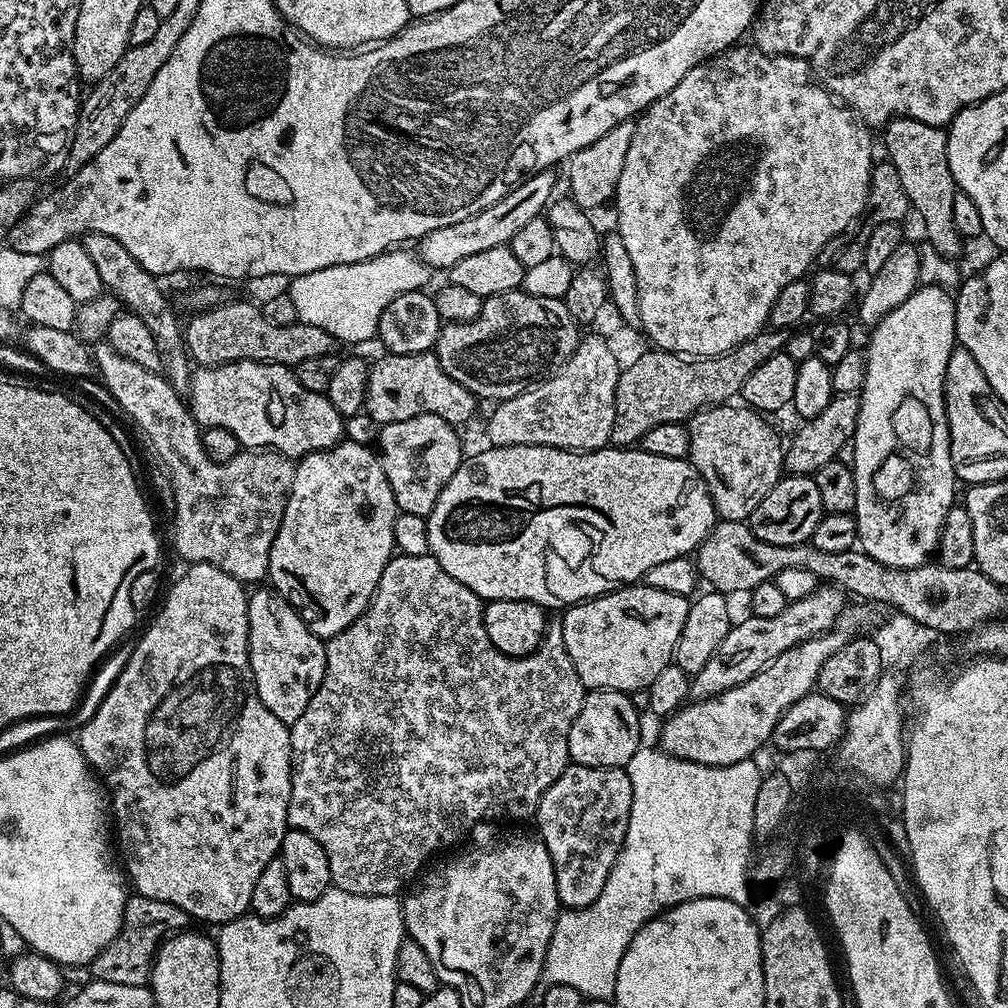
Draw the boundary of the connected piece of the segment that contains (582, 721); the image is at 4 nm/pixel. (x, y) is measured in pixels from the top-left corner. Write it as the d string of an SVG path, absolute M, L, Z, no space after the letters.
M592 690L585 695L582 710L570 726L568 759L571 763L595 768L624 768L642 747L641 713L632 705L631 695Z

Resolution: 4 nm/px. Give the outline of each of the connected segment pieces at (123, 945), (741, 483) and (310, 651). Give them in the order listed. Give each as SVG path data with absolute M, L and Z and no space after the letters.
M139 894L129 895L128 901L124 903L124 921L120 933L108 943L107 948L94 961L95 979L102 982L118 982L118 986L147 985L158 945L169 931L168 924L172 930L179 929L180 920L182 921L182 913L172 904Z
M725 402L723 404L717 404L716 407L709 407L694 413L687 421L686 427L690 434L690 450L688 451L687 459L698 470L698 474L706 482L706 486L710 490L712 495L712 501L716 507L716 515L720 520L742 520L747 521L754 514L754 510L758 506L758 502L762 502L762 498L766 498L766 494L770 494L770 490L782 479L786 472L786 465L784 462L784 454L786 451L785 445L780 444L780 440L776 437L776 432L767 424L765 417L761 413L757 412L754 408L747 406L739 406L735 408L735 403Z
M257 587L248 598L248 665L262 706L284 724L291 726L302 718L310 698L318 690L326 670L326 644L302 622L302 618L279 592Z

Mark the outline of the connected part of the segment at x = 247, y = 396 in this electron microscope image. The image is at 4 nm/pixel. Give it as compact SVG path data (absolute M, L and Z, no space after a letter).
M236 360L233 364L217 364L214 368L197 367L186 400L201 429L222 426L222 430L230 430L248 450L271 450L289 458L299 458L333 448L345 435L345 417L330 406L327 395L306 390L306 386L298 382L295 371L286 364Z

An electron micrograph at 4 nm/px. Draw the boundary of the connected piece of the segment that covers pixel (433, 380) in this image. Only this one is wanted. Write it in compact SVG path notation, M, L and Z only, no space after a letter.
M435 351L401 356L384 354L381 357L377 364L373 363L368 369L364 399L364 412L376 426L406 422L406 418L418 418L422 414L441 416L446 423L461 426L475 414L478 397L466 390L462 382L454 382L454 378L446 374Z

